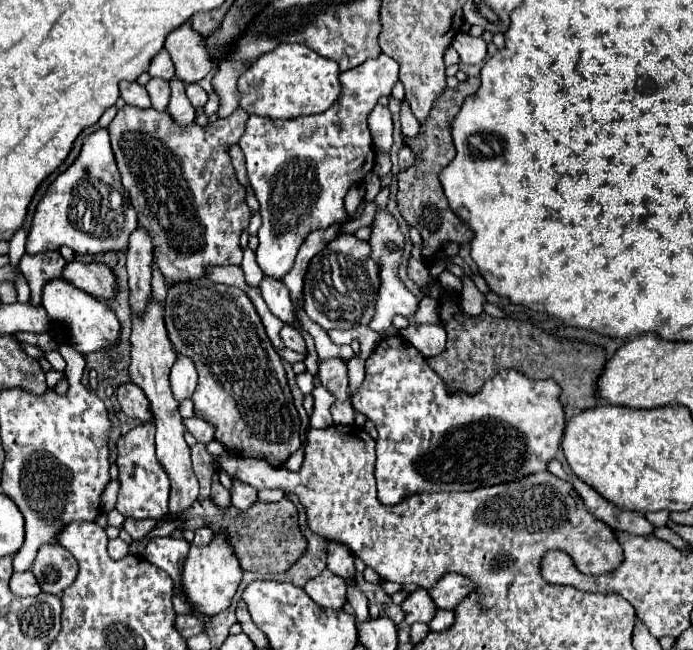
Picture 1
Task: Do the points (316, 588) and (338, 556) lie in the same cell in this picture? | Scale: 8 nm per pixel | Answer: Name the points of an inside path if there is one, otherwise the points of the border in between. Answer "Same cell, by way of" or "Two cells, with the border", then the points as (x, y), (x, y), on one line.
Two cells, with the border (326, 568), (329, 568), (333, 573), (335, 573), (335, 575), (338, 575), (339, 577), (341, 577), (341, 579), (344, 579), (344, 582), (347, 583)

